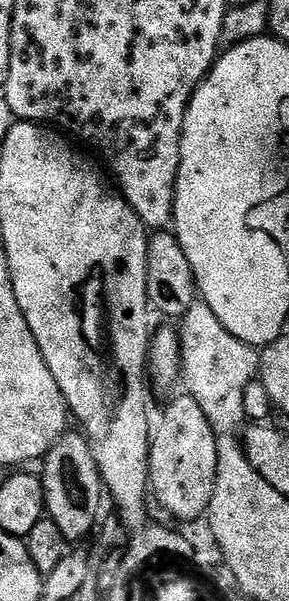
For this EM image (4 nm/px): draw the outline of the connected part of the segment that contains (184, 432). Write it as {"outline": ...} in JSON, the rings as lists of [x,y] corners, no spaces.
{"outline":[[[180,394],[156,424],[149,450],[150,492],[172,516],[180,520],[196,520],[207,513],[212,504],[218,470],[216,435],[192,396]]]}

